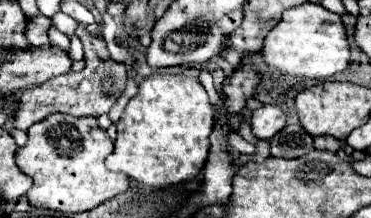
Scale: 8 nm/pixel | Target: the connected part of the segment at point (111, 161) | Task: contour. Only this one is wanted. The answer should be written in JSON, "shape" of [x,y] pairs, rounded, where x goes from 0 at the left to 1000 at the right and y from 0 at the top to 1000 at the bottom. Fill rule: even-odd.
{"shape":[[[404,339],[377,394],[372,394],[372,431],[345,468],[345,486],[334,495],[329,514],[329,541],[318,550],[313,569],[313,596],[318,596],[318,633],[307,651],[307,697],[286,725],[286,771],[291,780],[307,780],[307,789],[334,789],[345,798],[350,817],[383,835],[383,844],[399,844],[399,853],[453,853],[453,844],[480,844],[480,835],[496,835],[496,826],[518,826],[534,807],[539,771],[550,761],[555,725],[561,725],[561,679],[566,679],[566,642],[561,624],[571,615],[571,578],[577,578],[577,505],[561,468],[561,431],[550,413],[550,394],[539,385],[534,358],[507,358],[507,349],[474,349],[474,339]]]}

